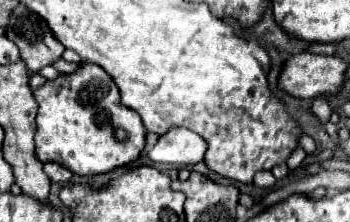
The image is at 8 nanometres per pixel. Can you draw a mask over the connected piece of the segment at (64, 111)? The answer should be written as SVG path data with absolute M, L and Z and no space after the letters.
M81 62L77 72L47 80L33 96L39 106L35 118L35 156L43 164L57 162L73 174L93 176L127 166L141 156L147 130L137 112L121 104L119 88L101 66Z

